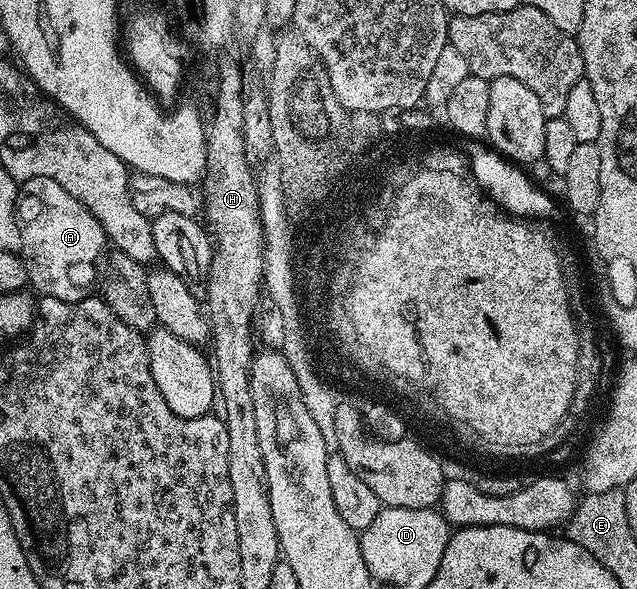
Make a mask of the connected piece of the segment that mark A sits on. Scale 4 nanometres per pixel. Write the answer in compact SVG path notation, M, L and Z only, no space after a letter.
M46 176L19 183L16 223L20 226L19 253L37 295L77 302L93 293L92 285L98 282L95 262L106 247L106 235L102 224L62 184L46 180Z

